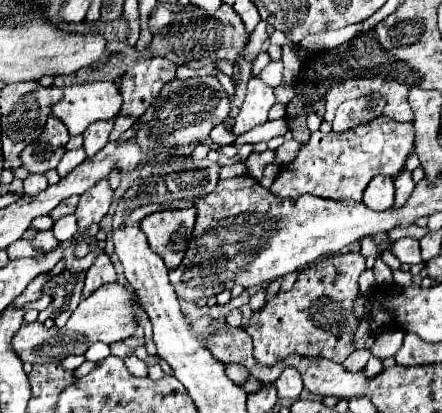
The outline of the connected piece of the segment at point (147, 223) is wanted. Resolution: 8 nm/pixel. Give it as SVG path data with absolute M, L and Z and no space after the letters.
M167 209L147 215L141 221L141 229L147 235L149 247L161 255L167 269L179 267L183 255L193 237L197 209Z

